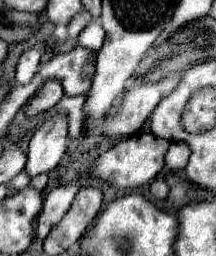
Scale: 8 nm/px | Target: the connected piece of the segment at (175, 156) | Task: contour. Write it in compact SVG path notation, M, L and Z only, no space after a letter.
M171 143L167 153L165 153L165 167L177 171L177 169L183 169L187 165L187 159L189 159L189 147L185 143Z

